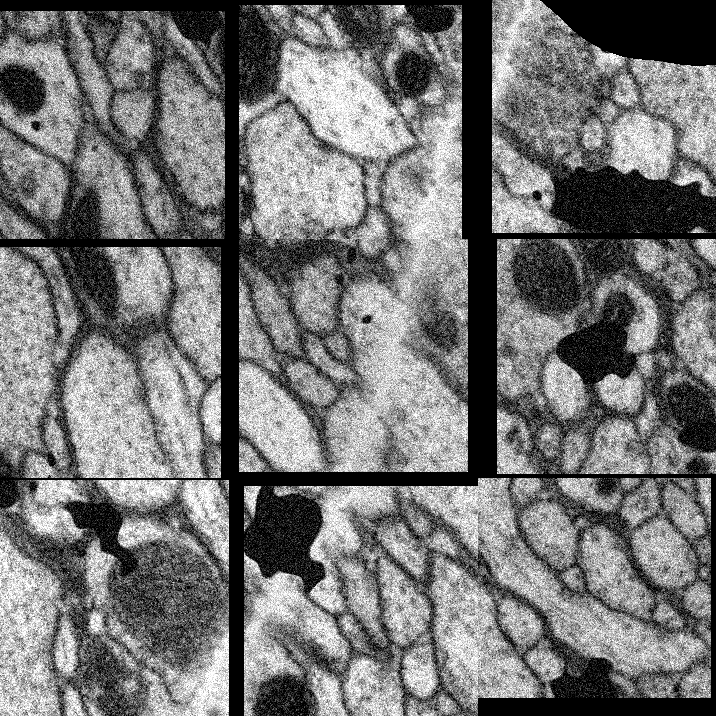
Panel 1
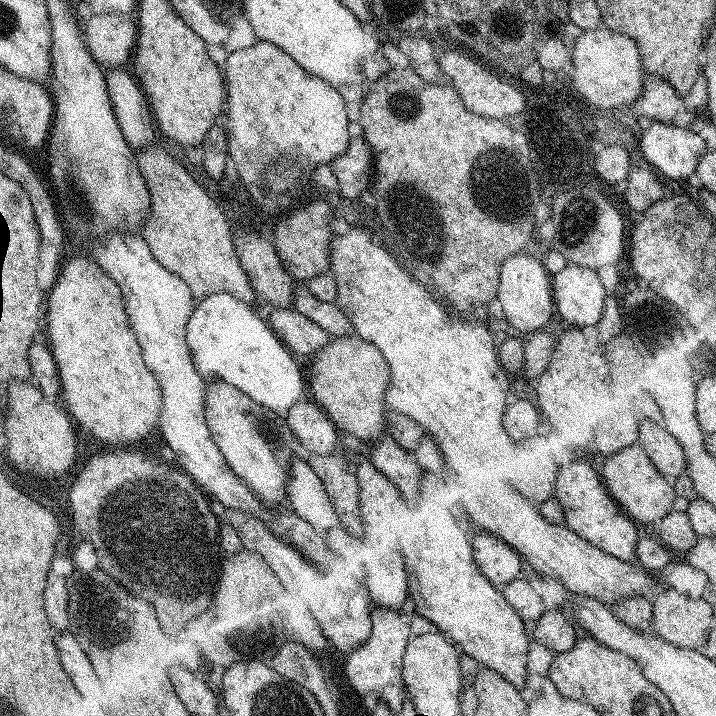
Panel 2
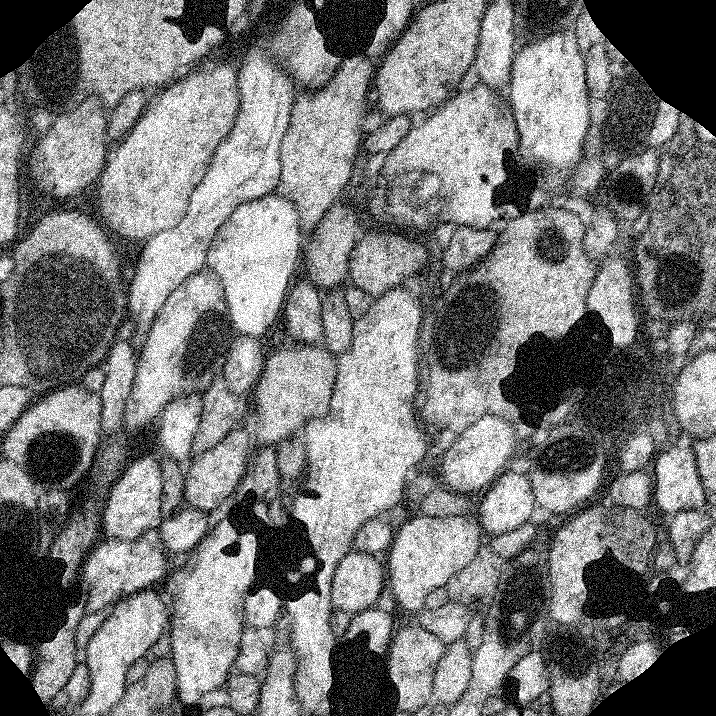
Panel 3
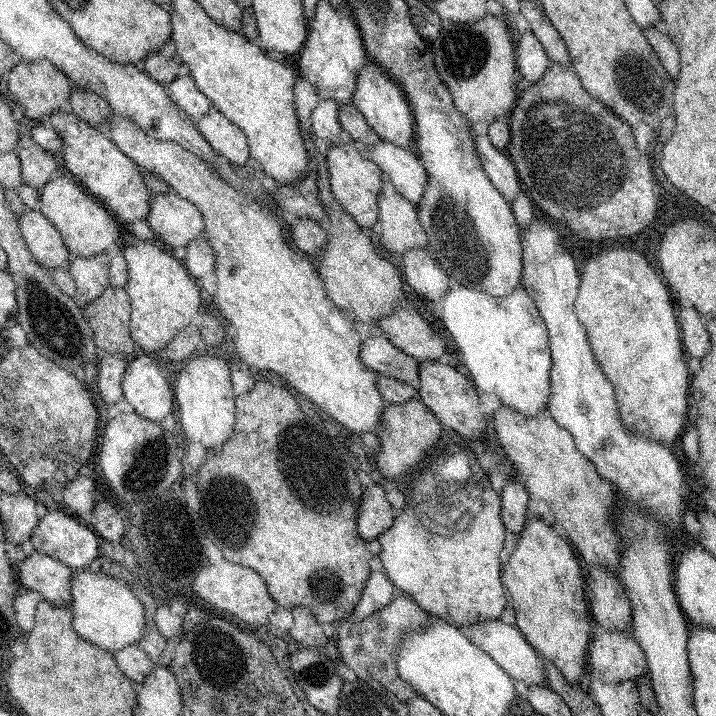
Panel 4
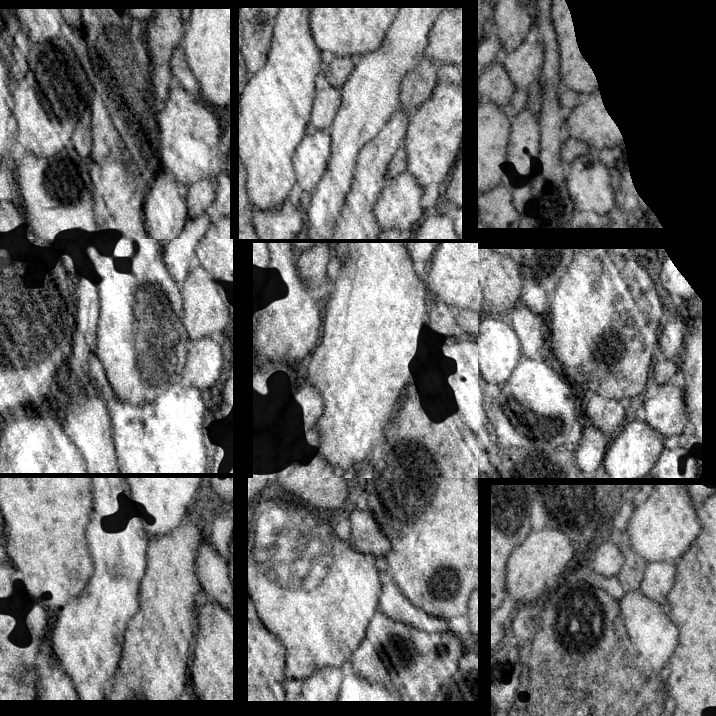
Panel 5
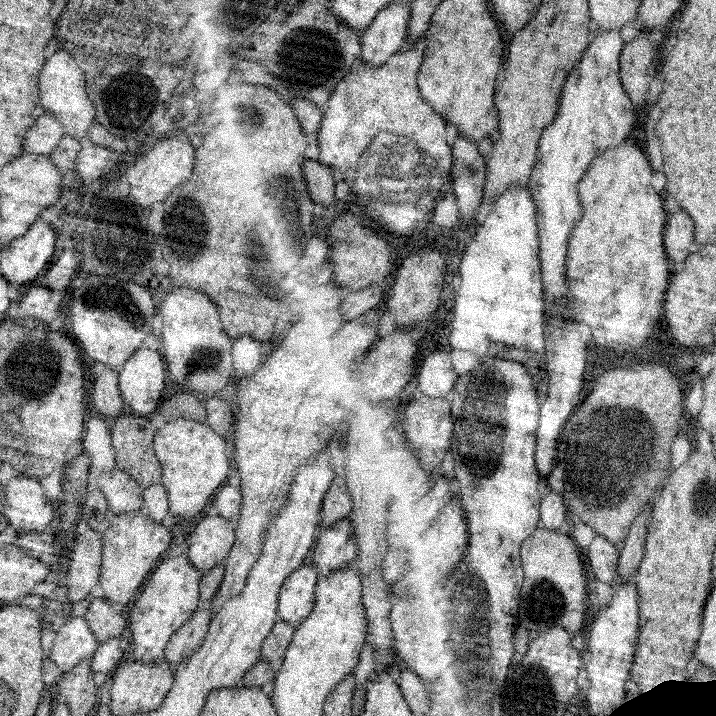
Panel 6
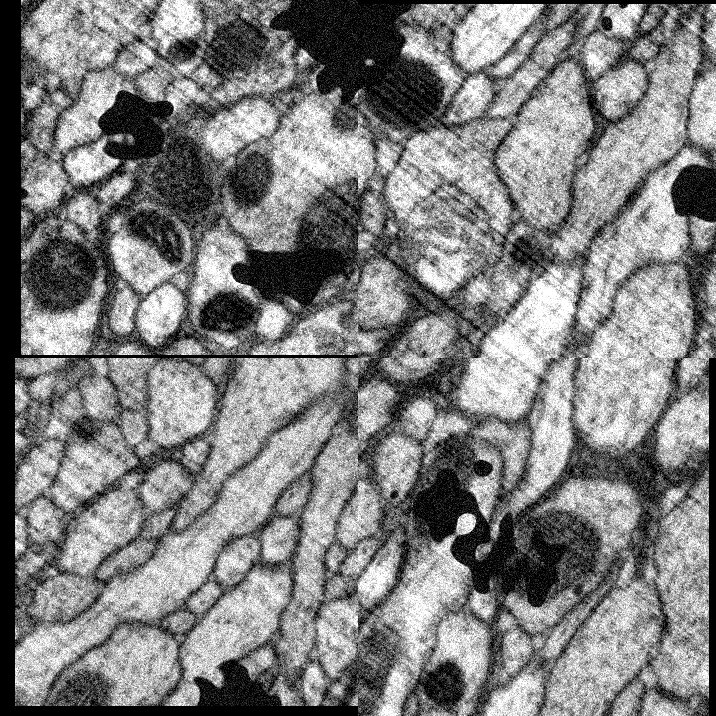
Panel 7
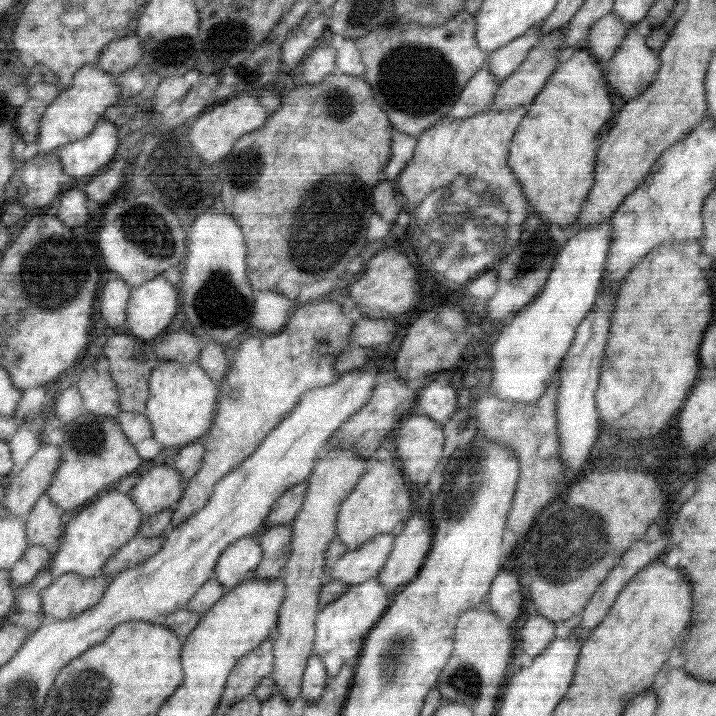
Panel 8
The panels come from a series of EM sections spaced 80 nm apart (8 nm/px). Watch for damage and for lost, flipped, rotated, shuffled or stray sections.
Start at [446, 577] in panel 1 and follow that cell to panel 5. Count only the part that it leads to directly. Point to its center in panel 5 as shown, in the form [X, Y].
[276, 103]

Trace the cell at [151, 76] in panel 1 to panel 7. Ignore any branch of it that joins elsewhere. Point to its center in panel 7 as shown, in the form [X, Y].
[620, 20]

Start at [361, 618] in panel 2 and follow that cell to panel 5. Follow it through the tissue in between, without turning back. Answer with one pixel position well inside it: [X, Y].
[163, 209]

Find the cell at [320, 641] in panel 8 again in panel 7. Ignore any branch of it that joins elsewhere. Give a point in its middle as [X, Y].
[344, 625]

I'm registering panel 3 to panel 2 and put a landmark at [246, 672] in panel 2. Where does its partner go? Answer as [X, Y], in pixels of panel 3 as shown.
[19, 473]

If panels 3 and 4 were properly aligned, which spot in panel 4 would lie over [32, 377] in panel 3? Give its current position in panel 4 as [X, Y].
[542, 90]

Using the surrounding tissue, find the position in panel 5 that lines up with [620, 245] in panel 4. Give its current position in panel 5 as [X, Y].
[13, 415]

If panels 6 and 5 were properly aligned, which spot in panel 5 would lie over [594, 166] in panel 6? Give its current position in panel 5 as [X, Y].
[84, 588]

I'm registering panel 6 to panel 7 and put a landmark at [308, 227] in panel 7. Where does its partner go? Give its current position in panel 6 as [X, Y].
[255, 248]

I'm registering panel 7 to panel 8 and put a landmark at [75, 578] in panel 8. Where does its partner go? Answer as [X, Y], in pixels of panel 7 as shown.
[73, 575]

